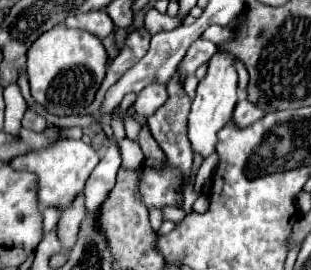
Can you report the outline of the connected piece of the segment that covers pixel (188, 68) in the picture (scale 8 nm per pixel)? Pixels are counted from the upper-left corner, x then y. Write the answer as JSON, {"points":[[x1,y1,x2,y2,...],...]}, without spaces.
{"points":[[205,38,195,40,195,42,191,44,191,48,187,50,185,58,183,58,181,64,179,64,179,74,183,74,183,80,185,80,187,74,195,74,195,70,197,70,203,62,207,62,215,52,217,52,215,42,205,40]]}

